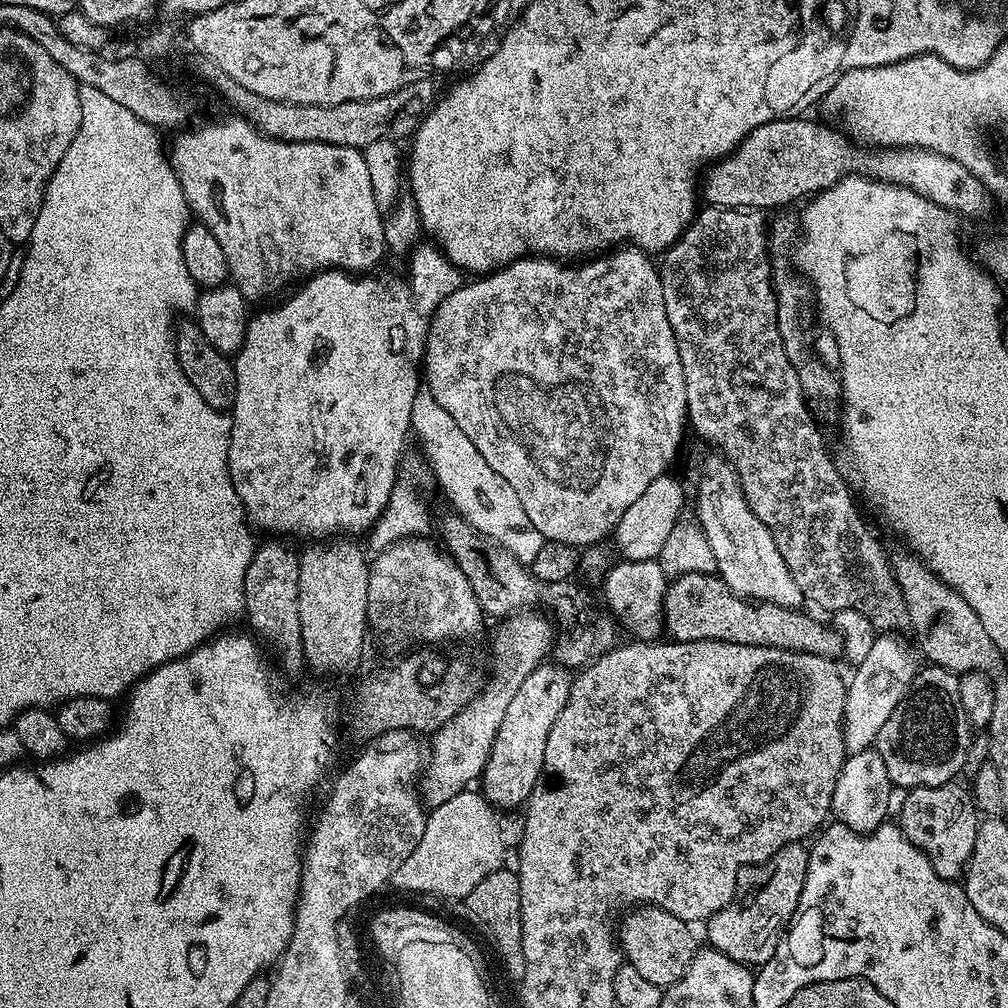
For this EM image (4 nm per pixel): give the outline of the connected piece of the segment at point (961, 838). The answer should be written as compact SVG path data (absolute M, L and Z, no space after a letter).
M956 783L911 789L905 795L908 797L900 804L898 823L907 840L922 850L930 866L934 866L942 878L959 881L974 850L978 815L976 816L976 804L972 801L971 794Z

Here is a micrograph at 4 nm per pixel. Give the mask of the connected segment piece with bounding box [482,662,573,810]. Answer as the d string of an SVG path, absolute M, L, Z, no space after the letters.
M555 663L539 664L526 682L518 686L518 694L506 706L502 726L496 732L490 758L482 775L482 795L493 808L516 808L527 805L536 785L541 783L546 754L546 738L562 710L568 705L568 695L572 689L573 677L569 669Z

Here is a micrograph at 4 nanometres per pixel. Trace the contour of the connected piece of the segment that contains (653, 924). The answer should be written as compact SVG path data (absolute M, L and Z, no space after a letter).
M640 906L628 914L619 940L627 963L634 966L642 978L663 988L682 978L698 951L696 936L688 929L691 927L659 906Z

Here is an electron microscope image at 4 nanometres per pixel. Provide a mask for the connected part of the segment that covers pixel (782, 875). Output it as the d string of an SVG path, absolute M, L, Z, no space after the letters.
M803 843L787 844L778 849L767 862L759 865L760 881L749 892L741 891L722 910L706 921L707 943L734 962L759 966L770 962L798 909L808 869L808 848Z

